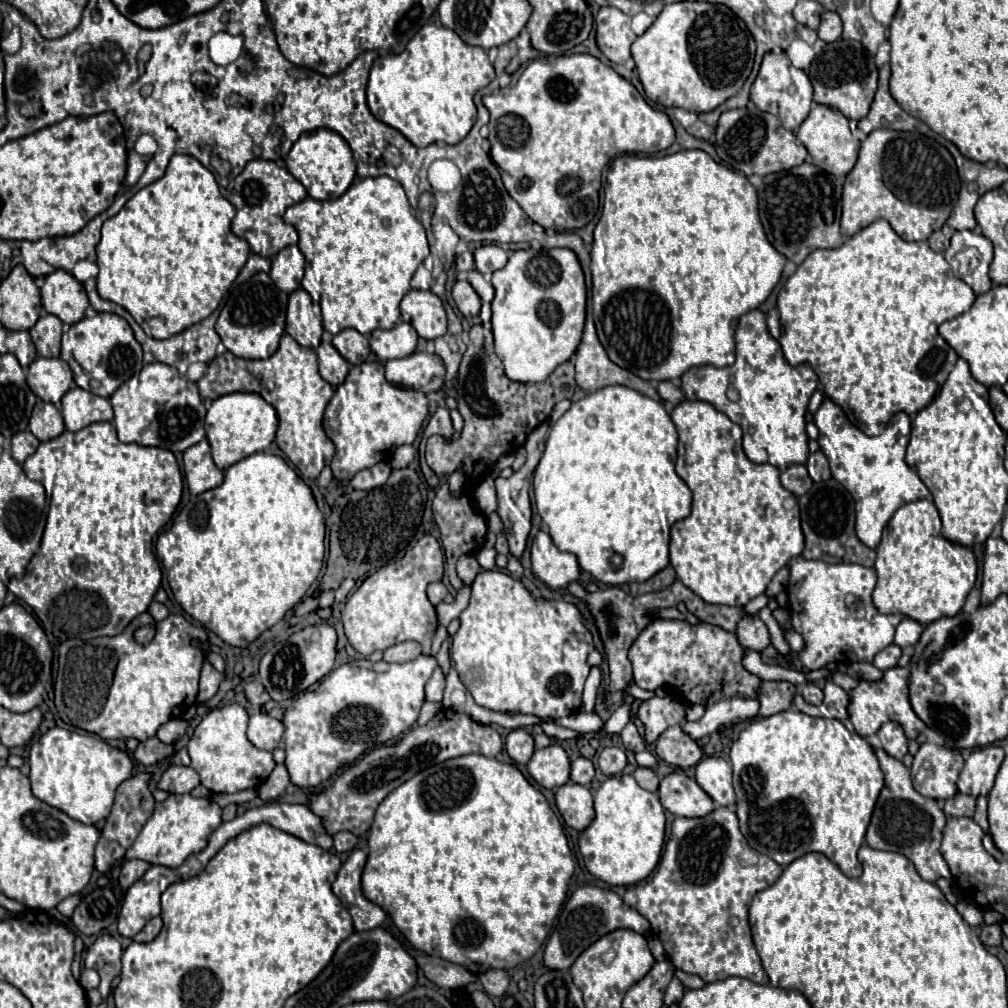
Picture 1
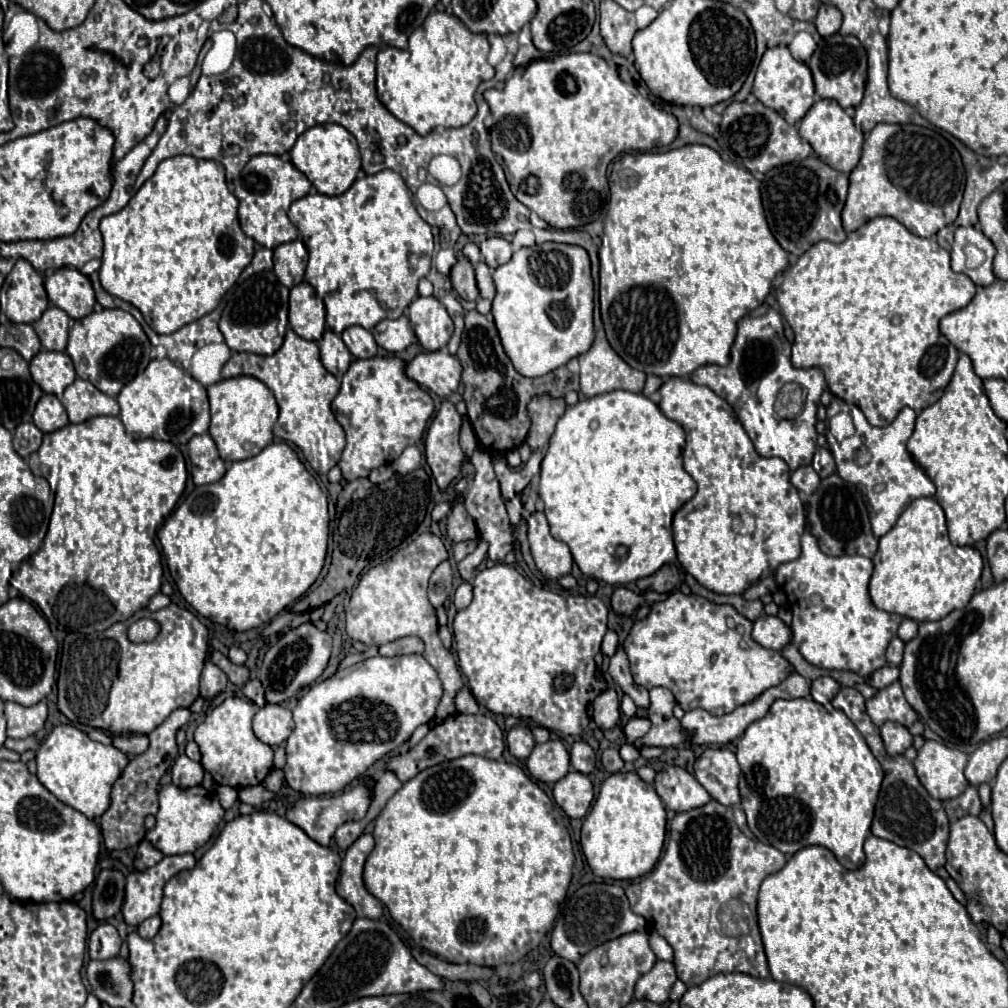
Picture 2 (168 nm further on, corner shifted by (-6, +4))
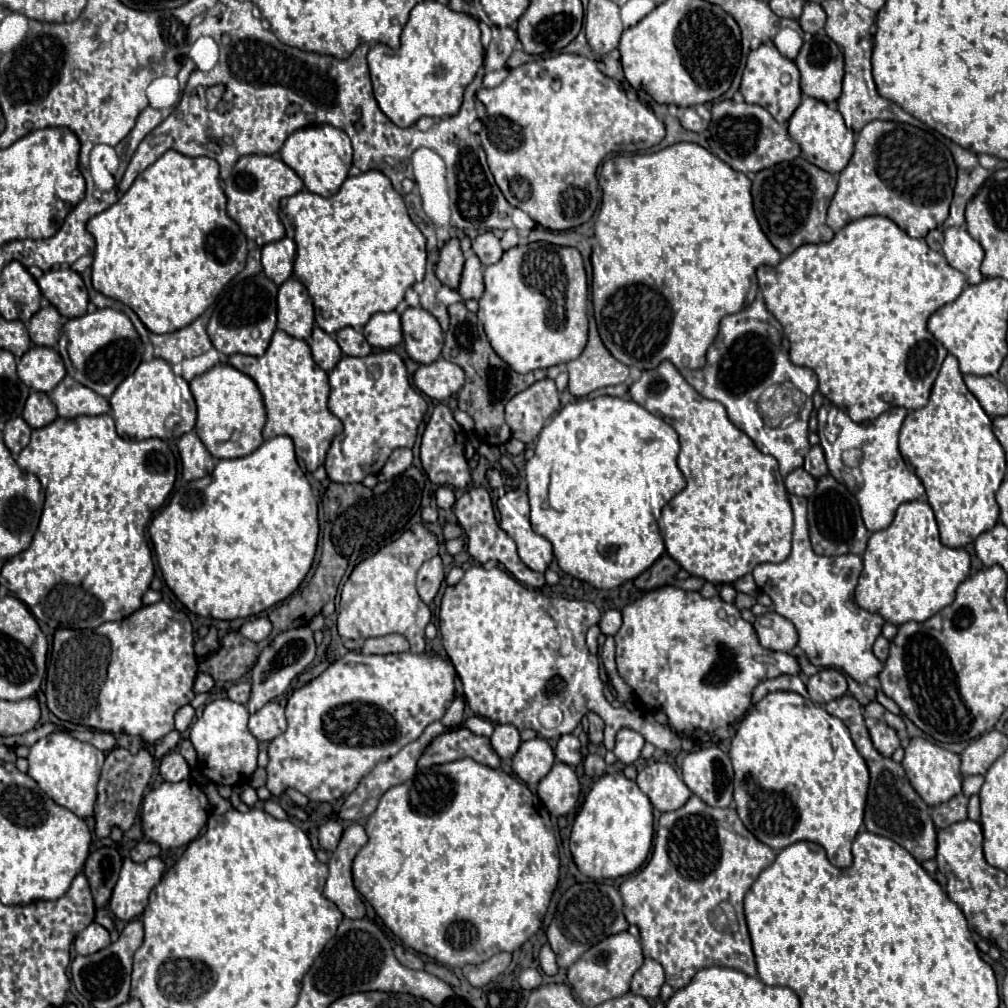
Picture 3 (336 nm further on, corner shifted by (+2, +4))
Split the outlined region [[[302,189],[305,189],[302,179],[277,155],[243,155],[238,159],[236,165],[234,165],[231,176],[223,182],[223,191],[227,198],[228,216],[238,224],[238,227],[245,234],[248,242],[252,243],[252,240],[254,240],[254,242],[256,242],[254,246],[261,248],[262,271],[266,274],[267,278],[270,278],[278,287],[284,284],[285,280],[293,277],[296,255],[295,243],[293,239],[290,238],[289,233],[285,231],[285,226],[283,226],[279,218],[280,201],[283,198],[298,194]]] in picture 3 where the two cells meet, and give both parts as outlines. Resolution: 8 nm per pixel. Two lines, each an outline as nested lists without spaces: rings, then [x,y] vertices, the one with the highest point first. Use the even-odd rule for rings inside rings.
[[[243,155],[238,159],[236,165],[234,165],[231,176],[223,182],[223,191],[227,198],[228,216],[238,224],[238,227],[245,234],[248,242],[252,243],[252,240],[254,240],[256,242],[254,246],[260,248],[266,244],[270,244],[270,242],[278,242],[278,240],[289,236],[289,233],[285,231],[285,226],[283,226],[279,218],[280,201],[283,198],[298,194],[302,189],[305,189],[302,179],[277,155]]]
[[[290,236],[284,237],[278,242],[270,242],[261,247],[261,250],[262,271],[276,286],[281,286],[285,280],[293,277],[296,248]]]

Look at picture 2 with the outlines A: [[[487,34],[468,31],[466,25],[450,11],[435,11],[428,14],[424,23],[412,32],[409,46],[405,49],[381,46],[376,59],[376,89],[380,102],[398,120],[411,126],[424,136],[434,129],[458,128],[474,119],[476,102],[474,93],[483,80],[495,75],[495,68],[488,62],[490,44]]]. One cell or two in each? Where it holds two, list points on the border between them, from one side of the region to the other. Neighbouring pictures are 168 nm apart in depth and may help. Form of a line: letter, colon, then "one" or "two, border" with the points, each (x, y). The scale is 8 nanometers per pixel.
A: one

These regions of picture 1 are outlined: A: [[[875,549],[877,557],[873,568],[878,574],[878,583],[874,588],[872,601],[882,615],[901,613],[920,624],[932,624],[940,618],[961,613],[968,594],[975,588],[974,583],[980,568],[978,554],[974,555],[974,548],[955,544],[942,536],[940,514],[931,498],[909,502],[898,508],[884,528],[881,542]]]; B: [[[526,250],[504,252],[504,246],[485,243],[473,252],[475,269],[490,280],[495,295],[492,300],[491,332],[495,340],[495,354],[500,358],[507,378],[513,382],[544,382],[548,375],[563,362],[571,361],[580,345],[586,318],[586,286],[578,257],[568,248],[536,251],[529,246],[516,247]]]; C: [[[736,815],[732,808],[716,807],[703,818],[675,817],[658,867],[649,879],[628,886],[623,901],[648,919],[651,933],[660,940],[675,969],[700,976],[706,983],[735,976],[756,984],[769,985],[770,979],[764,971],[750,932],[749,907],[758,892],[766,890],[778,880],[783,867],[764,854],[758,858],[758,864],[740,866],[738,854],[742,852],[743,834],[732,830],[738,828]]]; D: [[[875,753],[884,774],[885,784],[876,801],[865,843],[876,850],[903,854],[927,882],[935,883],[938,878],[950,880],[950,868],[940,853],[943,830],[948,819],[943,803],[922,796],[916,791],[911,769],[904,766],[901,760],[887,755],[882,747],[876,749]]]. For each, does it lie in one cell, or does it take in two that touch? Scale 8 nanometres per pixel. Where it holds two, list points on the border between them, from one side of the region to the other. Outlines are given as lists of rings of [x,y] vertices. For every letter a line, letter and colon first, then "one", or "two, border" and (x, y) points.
A: one
B: two, border (510, 252), (507, 262), (497, 269), (489, 279)
C: one
D: one

